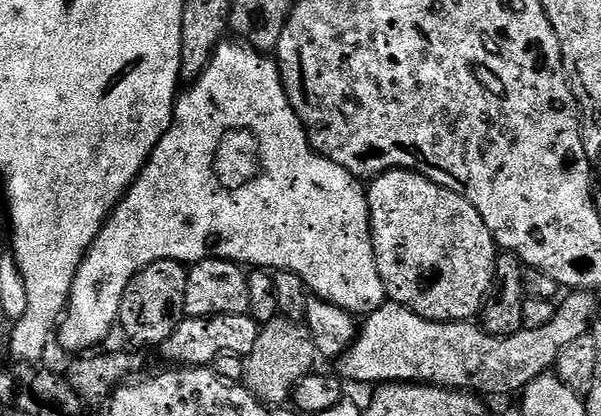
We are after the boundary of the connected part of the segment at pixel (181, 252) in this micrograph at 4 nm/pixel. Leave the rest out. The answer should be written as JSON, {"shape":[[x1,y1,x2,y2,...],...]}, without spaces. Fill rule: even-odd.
{"shape":[[225,40,216,46,216,52,212,54,206,71,202,71,200,78,187,86,188,90,185,93,183,90,177,96,176,107,172,110,172,122,162,135,158,147,154,147,151,159,144,165,143,171,128,189,124,200,116,206,112,216,104,222,100,234,96,236,96,241,82,259,82,263,74,275,74,283,68,296,67,310,58,326,60,345,66,352,80,353,76,355,87,354,89,351,95,350,92,349,95,345,102,344,111,335,112,328,114,330,117,328,122,295,126,295,126,287,130,283,130,279,134,279,134,275,138,271,150,267,150,263,155,261,195,263,219,258,222,261,237,262,244,267,296,273,319,300,334,303,334,307,342,307,347,313,353,315,373,313,379,305,385,304,384,284,382,283,382,275,378,275,378,263,372,242,372,213,368,209,368,195,361,178,346,171,341,165,331,161,329,157,321,157,313,149,312,144,308,141,308,132,301,125,300,120,296,118,292,104,288,102,288,96,280,78,280,66,276,64,275,60,271,56,257,53,255,49,249,49,243,43,231,40]]}

